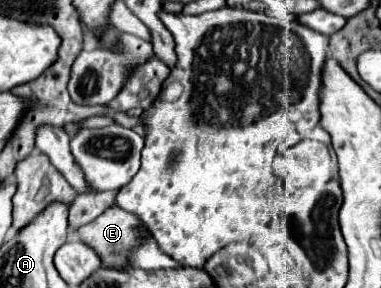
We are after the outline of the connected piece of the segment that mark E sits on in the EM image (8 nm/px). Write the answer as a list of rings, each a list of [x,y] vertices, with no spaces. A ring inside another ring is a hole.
[[[113,205],[95,221],[83,225],[79,229],[79,235],[83,243],[97,249],[103,267],[127,269],[131,267],[127,261],[131,245],[135,245],[139,237],[139,231],[135,231],[139,223],[141,221],[133,217],[133,213],[125,213],[121,207]]]

